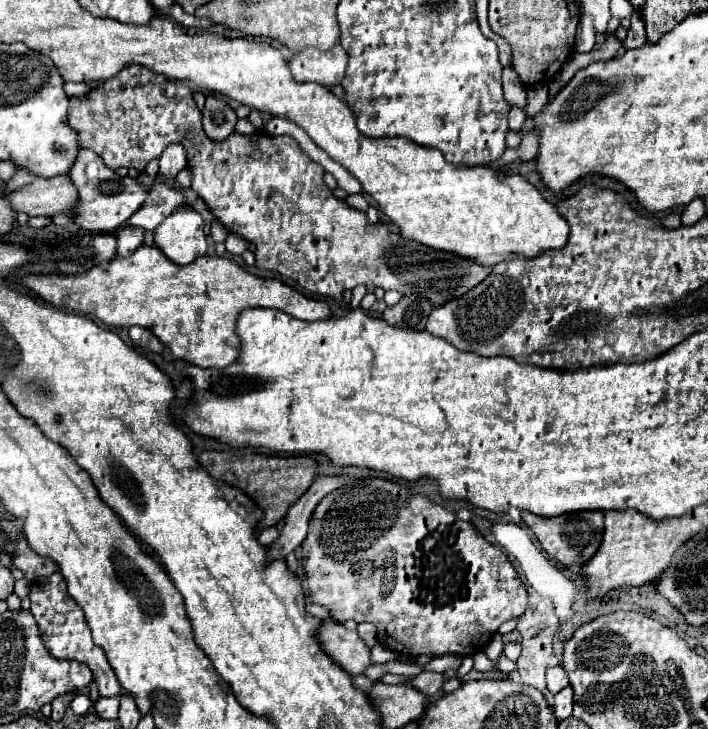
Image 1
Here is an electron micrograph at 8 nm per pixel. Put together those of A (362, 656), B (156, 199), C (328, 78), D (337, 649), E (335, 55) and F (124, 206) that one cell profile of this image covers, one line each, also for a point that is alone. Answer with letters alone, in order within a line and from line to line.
A D
B
C E
F

